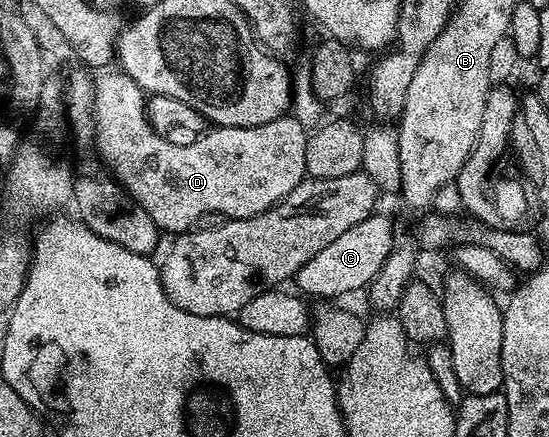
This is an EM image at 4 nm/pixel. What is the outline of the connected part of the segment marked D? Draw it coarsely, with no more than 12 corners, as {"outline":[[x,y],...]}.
{"outline":[[94,77],[93,148],[170,235],[268,211],[307,176],[292,115],[160,139]]}

